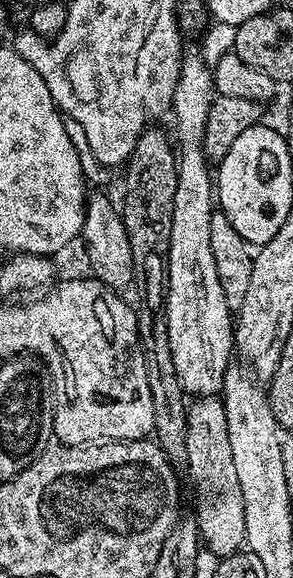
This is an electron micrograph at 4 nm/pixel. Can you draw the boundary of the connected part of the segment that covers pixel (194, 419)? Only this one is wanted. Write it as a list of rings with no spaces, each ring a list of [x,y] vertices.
[[[199,397],[189,403],[185,407],[185,443],[189,445],[189,475],[195,478],[193,518],[199,526],[199,537],[206,550],[215,555],[238,555],[244,550],[247,542],[247,521],[241,485],[237,481],[237,469],[233,465],[229,449],[229,429],[223,399]]]

